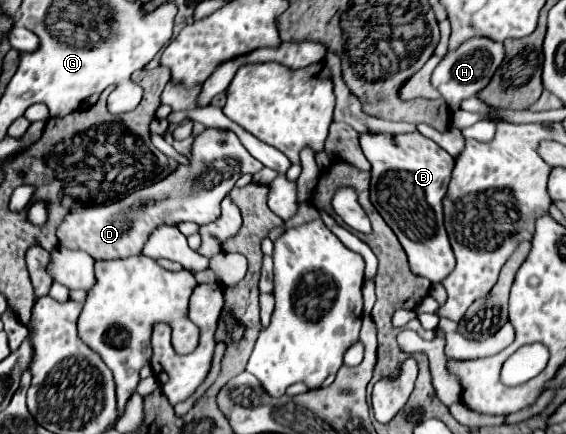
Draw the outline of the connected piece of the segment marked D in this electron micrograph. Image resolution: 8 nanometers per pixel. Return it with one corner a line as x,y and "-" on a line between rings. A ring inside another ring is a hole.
204,129
194,137
186,165
178,165
170,175
156,181
154,185
126,195
122,199
122,205
120,201
95,207
90,204
68,213
58,227
58,241
62,247
86,251
96,261
126,259
130,255
138,255
142,253
142,247
152,231
160,225
178,227
184,221
206,225
218,219
220,203
230,193
236,179
242,173
254,175
262,167
264,165
246,151
236,133
224,129

